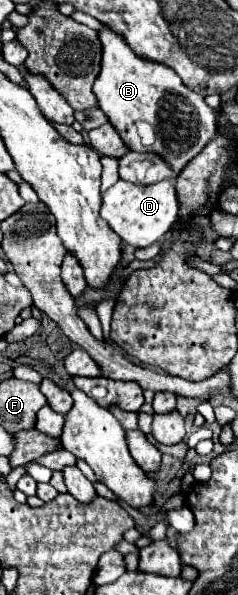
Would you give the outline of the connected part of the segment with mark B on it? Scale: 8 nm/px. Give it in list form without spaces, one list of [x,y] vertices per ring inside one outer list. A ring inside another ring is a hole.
[[[109,27],[99,31],[99,39],[103,43],[103,61],[93,91],[101,111],[131,151],[151,151],[179,173],[215,137],[217,123],[213,109],[203,101],[203,95],[185,87],[173,69],[139,59],[123,37],[115,35]],[[139,123],[151,127],[137,127]]]

